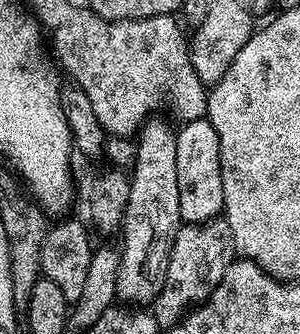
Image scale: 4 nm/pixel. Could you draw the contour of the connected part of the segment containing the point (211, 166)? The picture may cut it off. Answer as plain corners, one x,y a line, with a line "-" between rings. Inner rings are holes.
208,118
186,120
176,129
175,167
179,170
179,214
185,224
206,224
224,213
219,134

